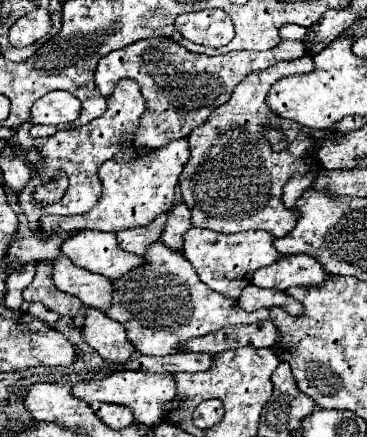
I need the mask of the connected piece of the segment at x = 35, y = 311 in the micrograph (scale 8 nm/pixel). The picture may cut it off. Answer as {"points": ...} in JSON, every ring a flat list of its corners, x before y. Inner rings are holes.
{"points":[[32,303,30,309,28,309,28,313,30,313,32,317,44,321,44,323,54,323,54,321,60,319,58,313,52,313,48,307,44,307,44,305,40,305,40,303]]}

